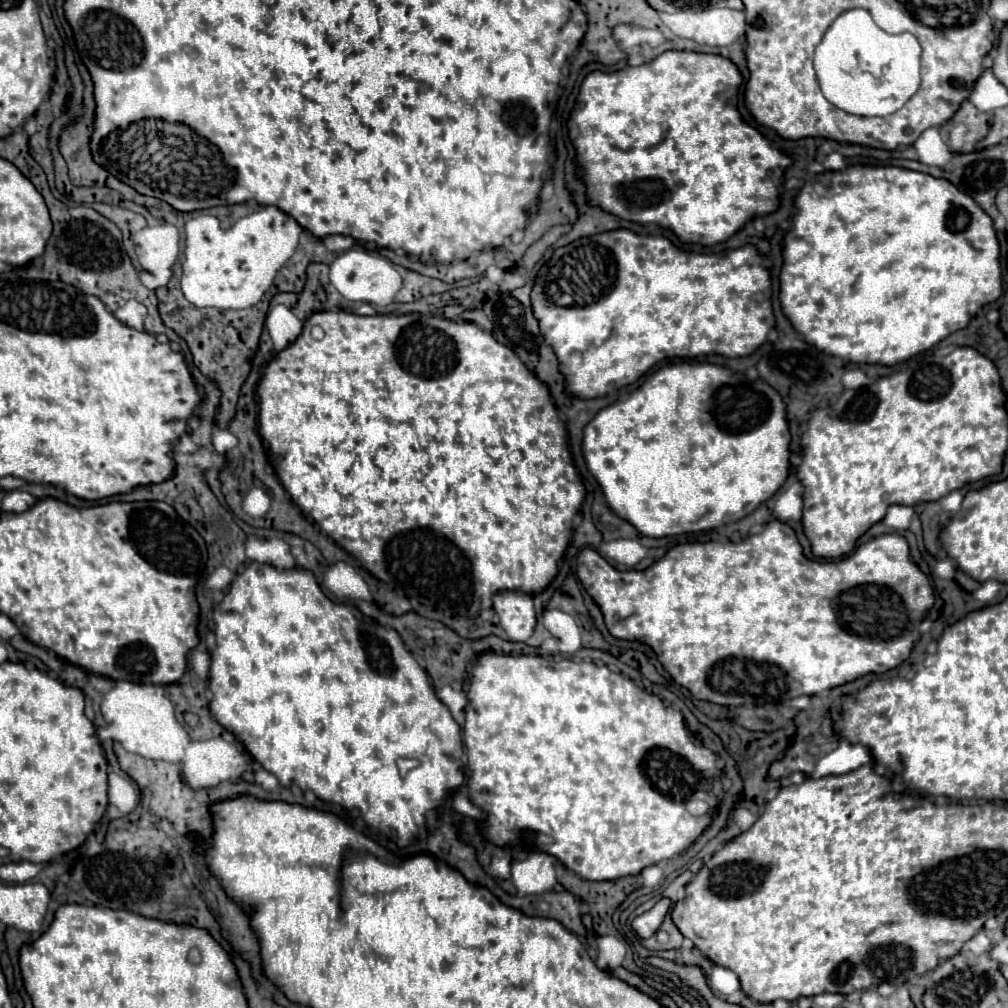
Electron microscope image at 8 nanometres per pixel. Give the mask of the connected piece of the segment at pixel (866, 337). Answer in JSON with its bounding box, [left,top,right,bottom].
[781,167,1003,365]

